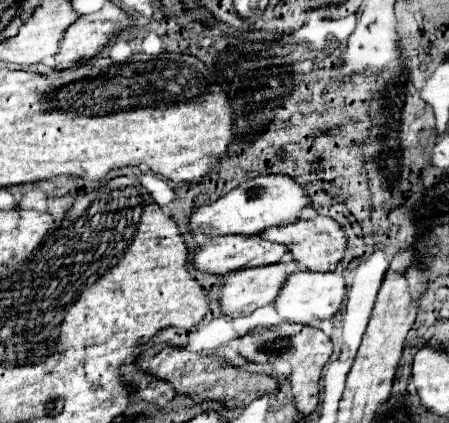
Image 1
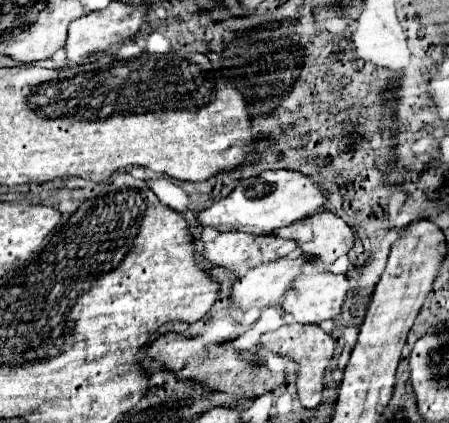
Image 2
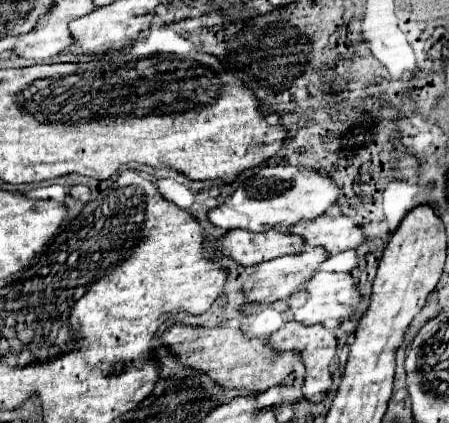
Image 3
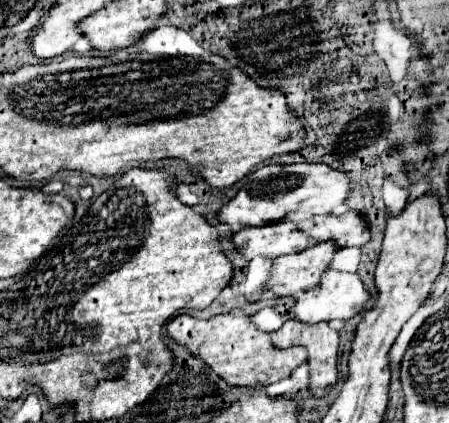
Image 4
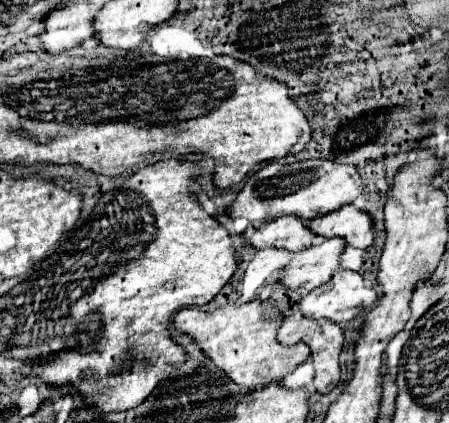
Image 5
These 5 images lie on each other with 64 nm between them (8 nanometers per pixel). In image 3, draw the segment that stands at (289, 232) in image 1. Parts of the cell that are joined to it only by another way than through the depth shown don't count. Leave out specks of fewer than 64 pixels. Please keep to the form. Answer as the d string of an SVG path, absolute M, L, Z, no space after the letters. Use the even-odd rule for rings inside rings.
M322 214L312 220L302 220L300 224L290 226L288 232L302 236L310 246L324 246L330 256L350 248L358 248L366 240L364 230L356 226L354 220L346 214Z

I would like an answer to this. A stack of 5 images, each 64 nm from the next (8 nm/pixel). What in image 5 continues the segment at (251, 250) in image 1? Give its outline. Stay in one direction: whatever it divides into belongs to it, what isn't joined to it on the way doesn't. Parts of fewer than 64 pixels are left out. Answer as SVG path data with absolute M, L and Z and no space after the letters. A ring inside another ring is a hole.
M278 216L274 220L248 224L244 230L244 244L254 248L288 248L292 252L306 250L314 246L318 238L314 232L308 232L308 222L296 216Z

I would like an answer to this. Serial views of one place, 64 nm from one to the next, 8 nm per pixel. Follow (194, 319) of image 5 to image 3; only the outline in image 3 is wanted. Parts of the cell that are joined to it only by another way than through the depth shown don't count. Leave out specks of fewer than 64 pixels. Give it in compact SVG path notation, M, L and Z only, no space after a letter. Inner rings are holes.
M174 324L170 326L160 342L160 346L168 346L174 354L178 354L184 362L184 366L200 368L210 374L212 380L216 380L220 386L226 388L238 388L246 390L250 394L264 392L280 382L290 374L292 366L300 360L300 352L276 352L266 342L258 338L246 338L242 328L232 326L186 326L186 324Z

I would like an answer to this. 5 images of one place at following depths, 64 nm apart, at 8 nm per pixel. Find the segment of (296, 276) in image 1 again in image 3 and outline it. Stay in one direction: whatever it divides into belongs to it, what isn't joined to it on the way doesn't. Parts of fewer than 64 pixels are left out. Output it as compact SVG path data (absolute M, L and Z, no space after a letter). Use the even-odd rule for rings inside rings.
M318 272L308 284L304 284L300 290L296 290L290 296L290 310L294 314L294 320L310 326L310 324L322 324L330 318L336 318L336 320L348 318L356 312L360 302L362 302L362 294L350 274Z

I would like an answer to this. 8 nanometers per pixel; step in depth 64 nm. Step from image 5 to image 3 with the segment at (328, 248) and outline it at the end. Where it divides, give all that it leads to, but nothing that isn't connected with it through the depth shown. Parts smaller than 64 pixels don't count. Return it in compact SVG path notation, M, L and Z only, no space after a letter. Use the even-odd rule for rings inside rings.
M308 248L300 254L290 254L290 256L280 256L276 260L268 260L268 262L262 262L258 266L258 272L252 274L242 290L246 294L248 300L252 302L274 302L274 300L282 300L282 298L288 298L296 288L300 288L302 284L306 284L320 268L320 264L328 258L328 252L324 252L324 248Z

